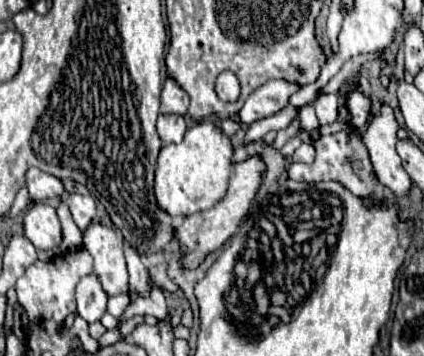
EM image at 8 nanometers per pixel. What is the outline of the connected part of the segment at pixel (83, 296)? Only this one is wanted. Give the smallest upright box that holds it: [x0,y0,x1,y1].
[77,273,107,321]

